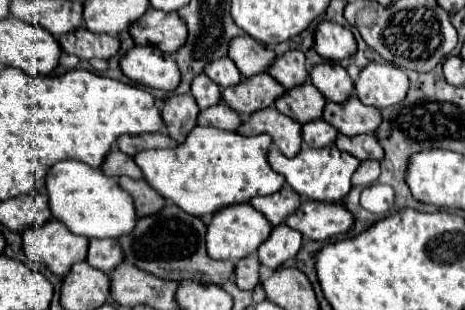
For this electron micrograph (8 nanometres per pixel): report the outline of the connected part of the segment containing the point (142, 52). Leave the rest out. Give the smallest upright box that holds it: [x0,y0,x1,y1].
[120,45,180,91]

